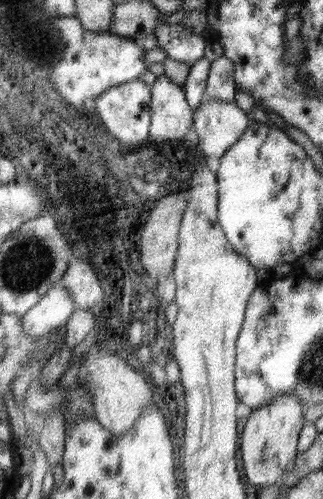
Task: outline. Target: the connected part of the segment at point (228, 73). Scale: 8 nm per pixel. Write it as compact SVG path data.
M226 55L212 61L206 98L234 102L238 92L234 73L234 63Z

